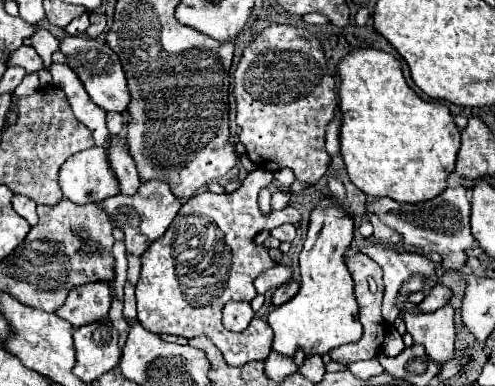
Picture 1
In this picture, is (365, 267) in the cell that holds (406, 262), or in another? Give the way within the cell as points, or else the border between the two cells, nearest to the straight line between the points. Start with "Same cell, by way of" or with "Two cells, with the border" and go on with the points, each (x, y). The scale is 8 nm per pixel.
Two cells, with the border (360, 252), (374, 259), (382, 268), (385, 286), (382, 316), (388, 325)

